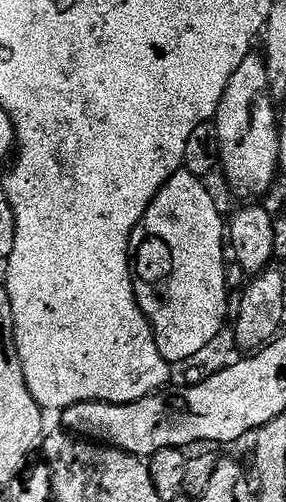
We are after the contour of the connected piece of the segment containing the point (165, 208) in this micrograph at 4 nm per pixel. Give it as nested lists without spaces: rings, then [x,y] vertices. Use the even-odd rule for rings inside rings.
[[[187,170],[176,172],[161,187],[160,193],[156,195],[150,203],[146,214],[136,224],[133,234],[136,235],[136,252],[140,252],[140,276],[144,276],[144,284],[140,284],[140,292],[144,292],[144,305],[140,307],[144,311],[144,317],[147,318],[149,324],[157,329],[156,350],[162,354],[164,361],[172,366],[176,366],[179,360],[188,360],[191,356],[196,356],[220,331],[224,328],[224,319],[228,316],[228,285],[230,284],[229,273],[220,276],[220,267],[226,264],[224,250],[226,254],[226,220],[220,217],[220,212],[216,209],[216,200],[208,193],[208,188],[203,179],[194,174],[190,174]]]

